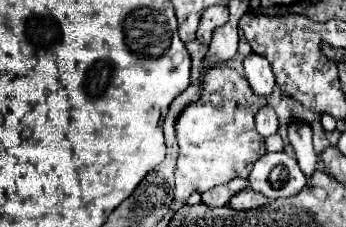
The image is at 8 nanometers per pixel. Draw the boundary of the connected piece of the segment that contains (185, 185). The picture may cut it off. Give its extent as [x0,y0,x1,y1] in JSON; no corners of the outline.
[174,66,266,202]

